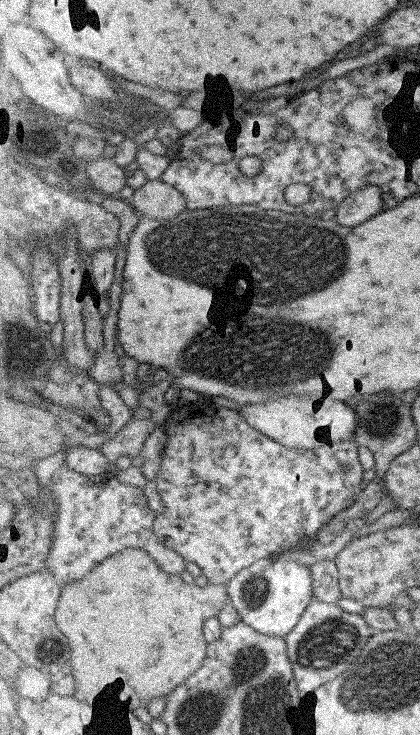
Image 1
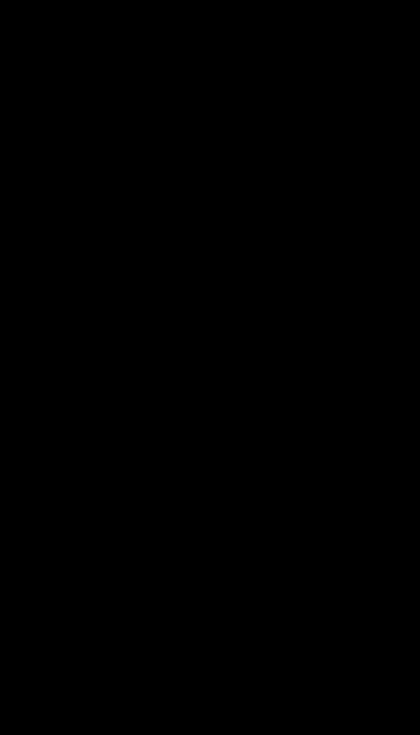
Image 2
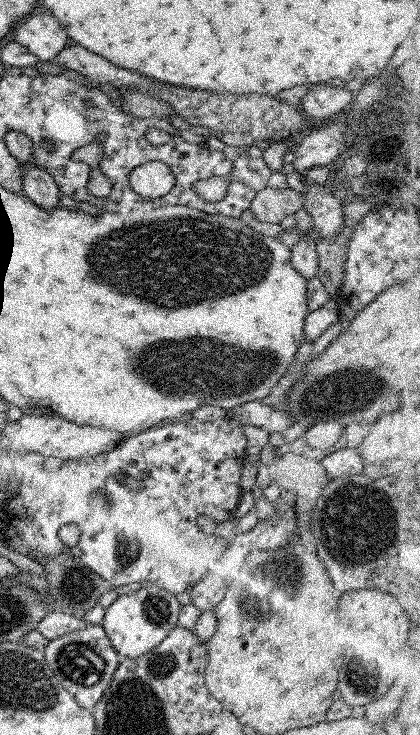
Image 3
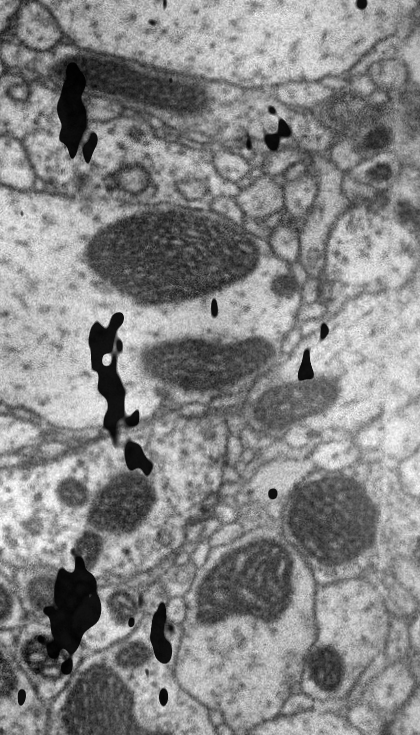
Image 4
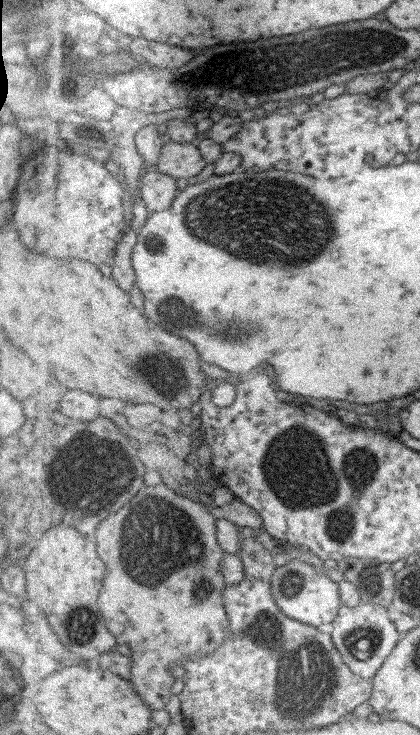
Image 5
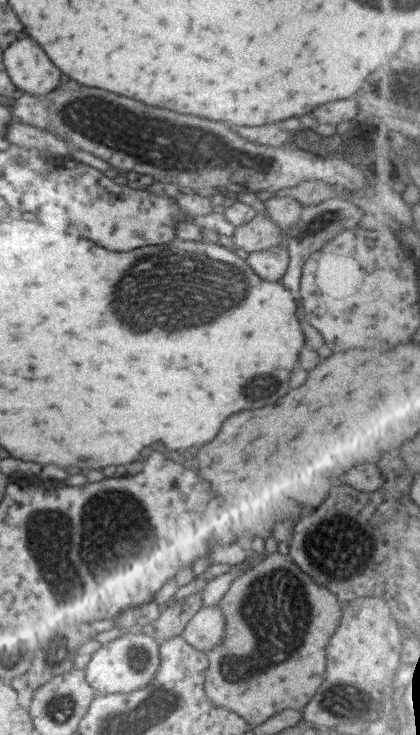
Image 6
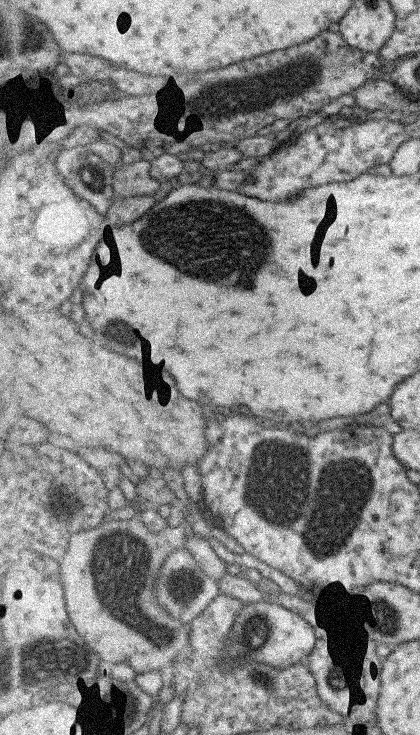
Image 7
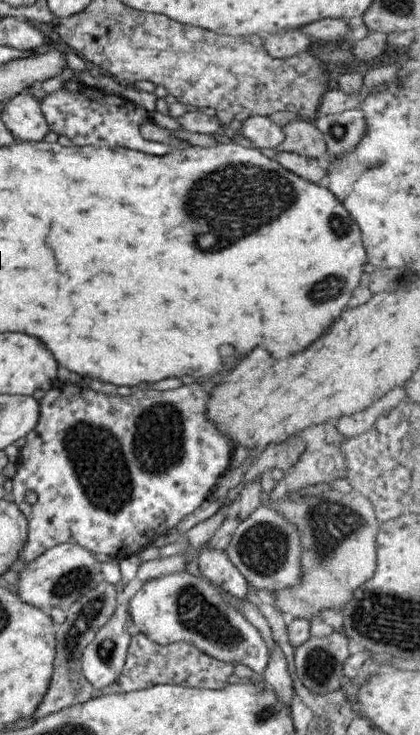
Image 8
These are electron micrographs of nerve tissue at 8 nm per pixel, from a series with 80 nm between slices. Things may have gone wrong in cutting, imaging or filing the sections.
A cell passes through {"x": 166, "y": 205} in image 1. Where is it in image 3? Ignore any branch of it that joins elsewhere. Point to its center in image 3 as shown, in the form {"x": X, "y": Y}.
{"x": 271, "y": 204}

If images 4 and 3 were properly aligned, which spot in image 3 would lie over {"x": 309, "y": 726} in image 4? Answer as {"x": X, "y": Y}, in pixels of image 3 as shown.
{"x": 345, "y": 734}

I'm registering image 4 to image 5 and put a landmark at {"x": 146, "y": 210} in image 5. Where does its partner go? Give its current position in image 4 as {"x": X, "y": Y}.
{"x": 295, "y": 250}

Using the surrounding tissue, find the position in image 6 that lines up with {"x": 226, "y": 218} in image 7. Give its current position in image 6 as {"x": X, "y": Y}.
{"x": 169, "y": 264}

